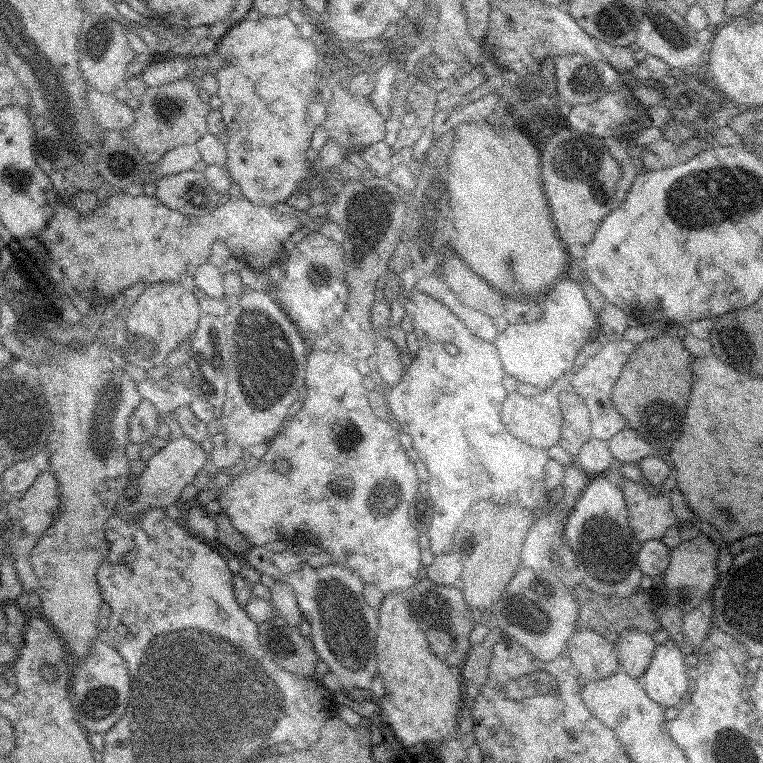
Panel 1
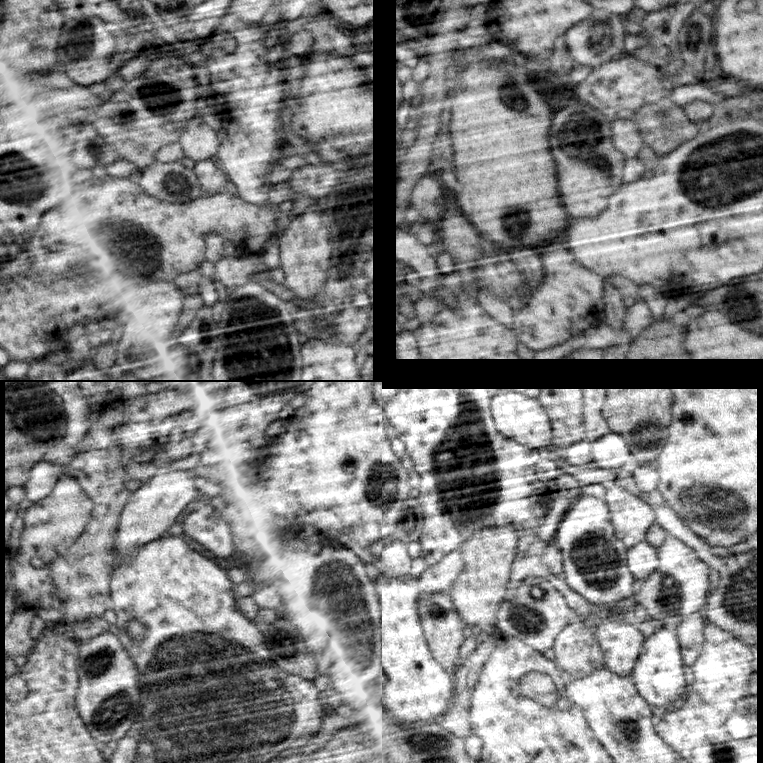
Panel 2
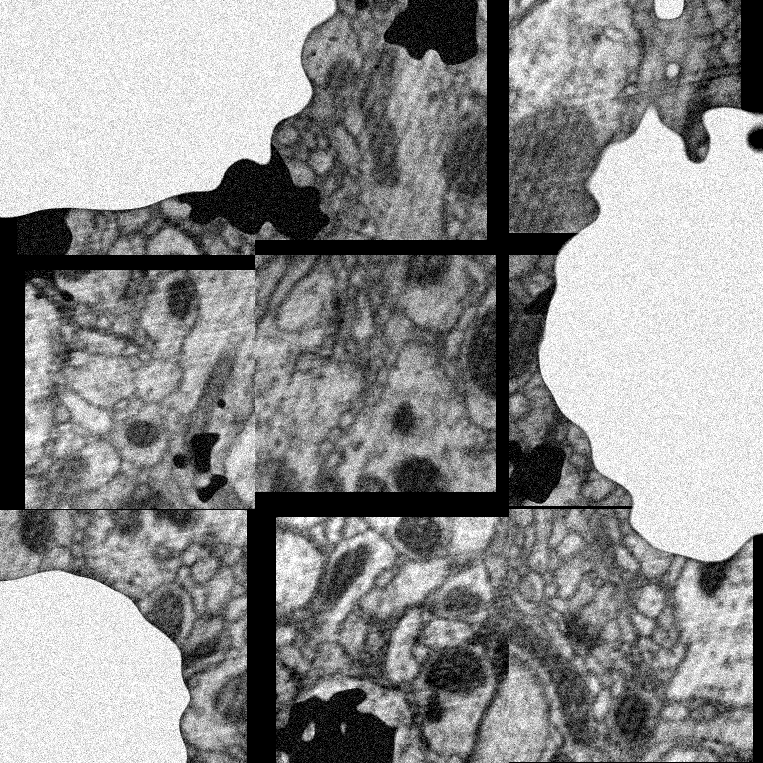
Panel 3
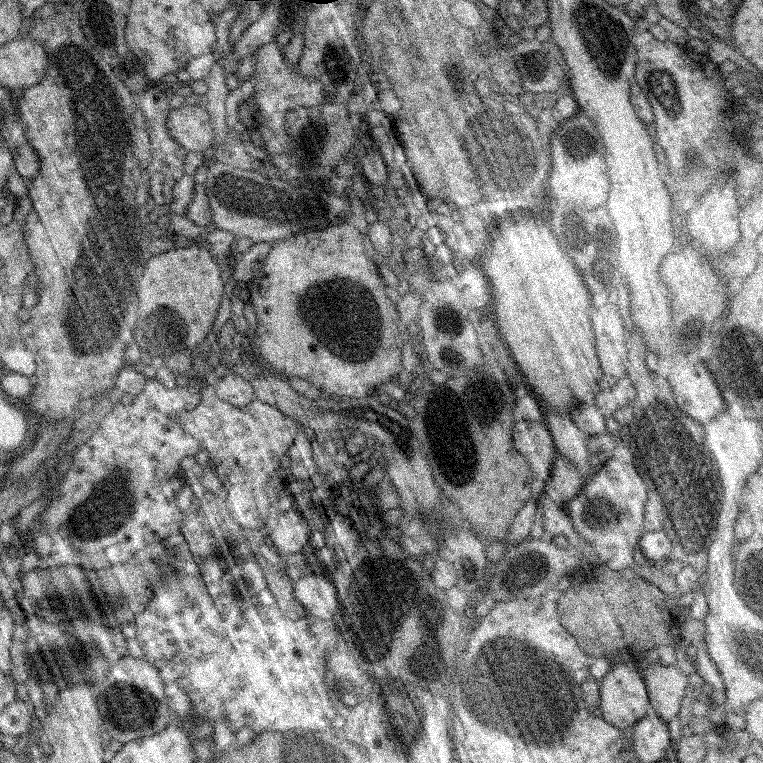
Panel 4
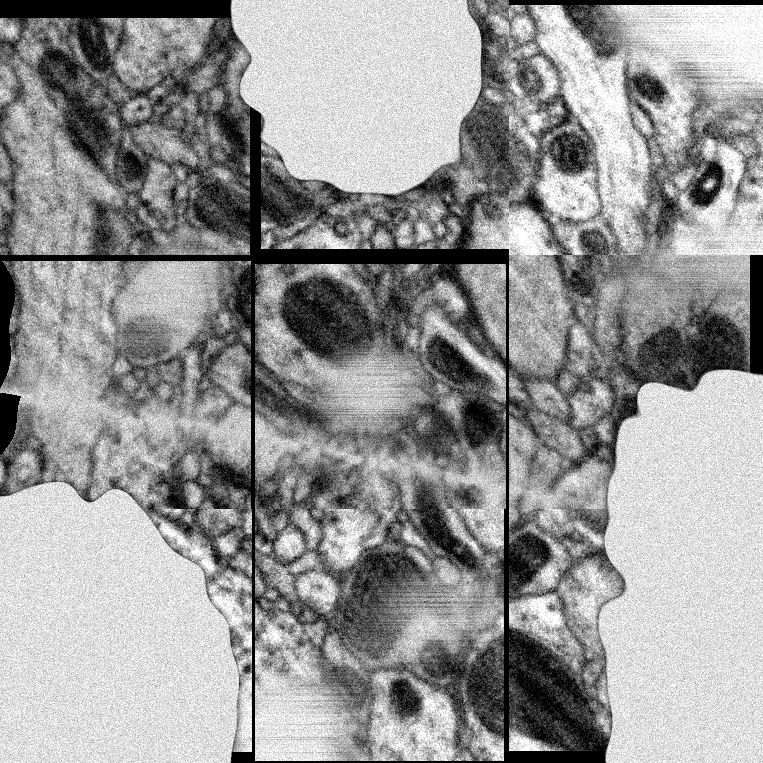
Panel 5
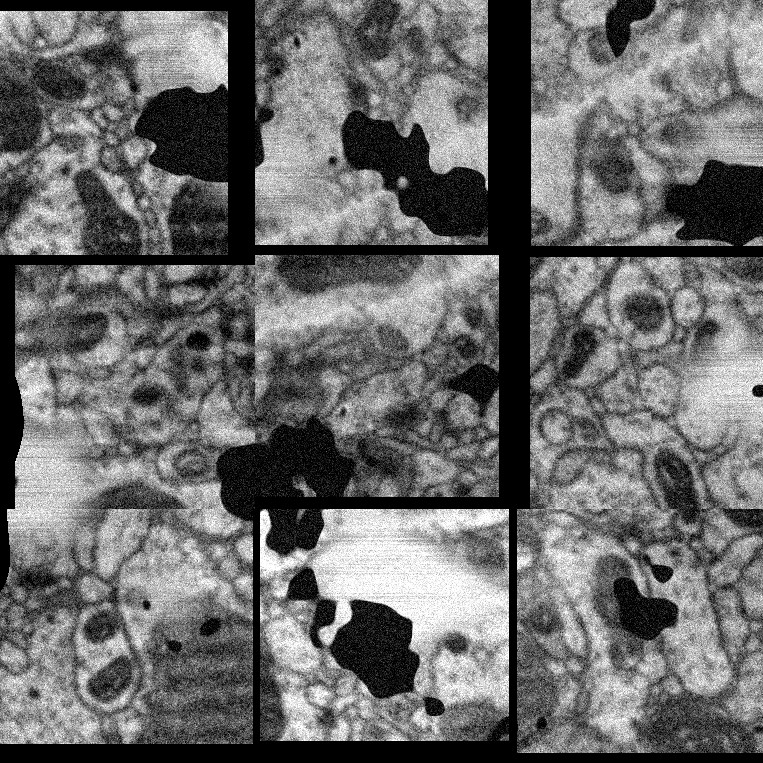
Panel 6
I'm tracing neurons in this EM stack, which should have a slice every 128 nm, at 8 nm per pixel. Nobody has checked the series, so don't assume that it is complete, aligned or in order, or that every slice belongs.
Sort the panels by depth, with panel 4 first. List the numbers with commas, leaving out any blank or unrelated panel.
4, 5, 3, 1, 2, 6

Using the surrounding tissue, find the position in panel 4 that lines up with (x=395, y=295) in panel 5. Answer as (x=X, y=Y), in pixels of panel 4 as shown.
(x=406, y=288)

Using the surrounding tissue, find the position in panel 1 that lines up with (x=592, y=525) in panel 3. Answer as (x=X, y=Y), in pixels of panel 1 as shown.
(x=414, y=18)

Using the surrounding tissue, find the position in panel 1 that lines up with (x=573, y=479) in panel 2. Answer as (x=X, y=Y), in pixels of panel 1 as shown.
(x=584, y=480)

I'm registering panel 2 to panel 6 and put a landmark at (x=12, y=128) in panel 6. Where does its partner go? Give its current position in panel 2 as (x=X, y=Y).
(x=270, y=366)

